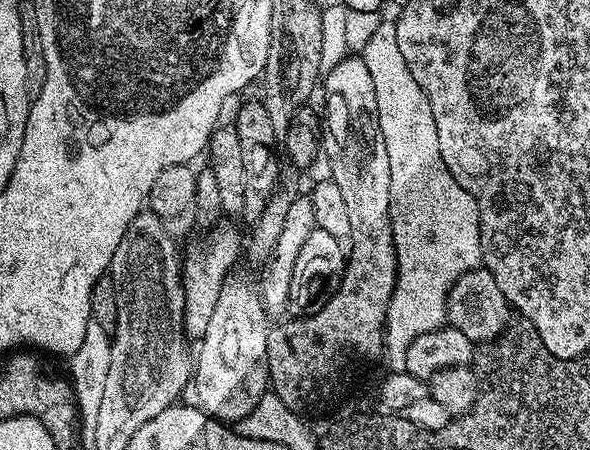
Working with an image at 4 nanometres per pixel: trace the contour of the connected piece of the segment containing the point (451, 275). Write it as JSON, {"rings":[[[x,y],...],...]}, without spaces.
{"rings":[[[381,21],[374,35],[366,41],[366,45],[362,49],[362,58],[366,69],[370,69],[370,77],[374,77],[374,97],[378,99],[378,125],[382,129],[382,137],[386,141],[386,157],[390,159],[390,221],[392,222],[392,232],[394,233],[394,245],[396,246],[396,288],[390,297],[390,305],[388,306],[388,321],[384,333],[384,345],[386,348],[386,359],[389,359],[393,364],[393,368],[403,368],[406,361],[406,353],[416,336],[426,333],[427,331],[438,331],[445,326],[448,318],[448,291],[452,288],[453,283],[460,278],[466,271],[479,268],[481,266],[484,250],[480,247],[480,214],[478,213],[478,205],[474,201],[474,197],[466,189],[462,189],[462,185],[458,185],[458,181],[446,169],[446,165],[440,156],[438,149],[438,133],[434,125],[434,117],[430,109],[430,101],[426,97],[426,93],[418,85],[418,81],[414,79],[414,73],[410,73],[410,69],[406,65],[405,58],[398,50],[398,41],[396,40],[396,25],[392,21]]]}

